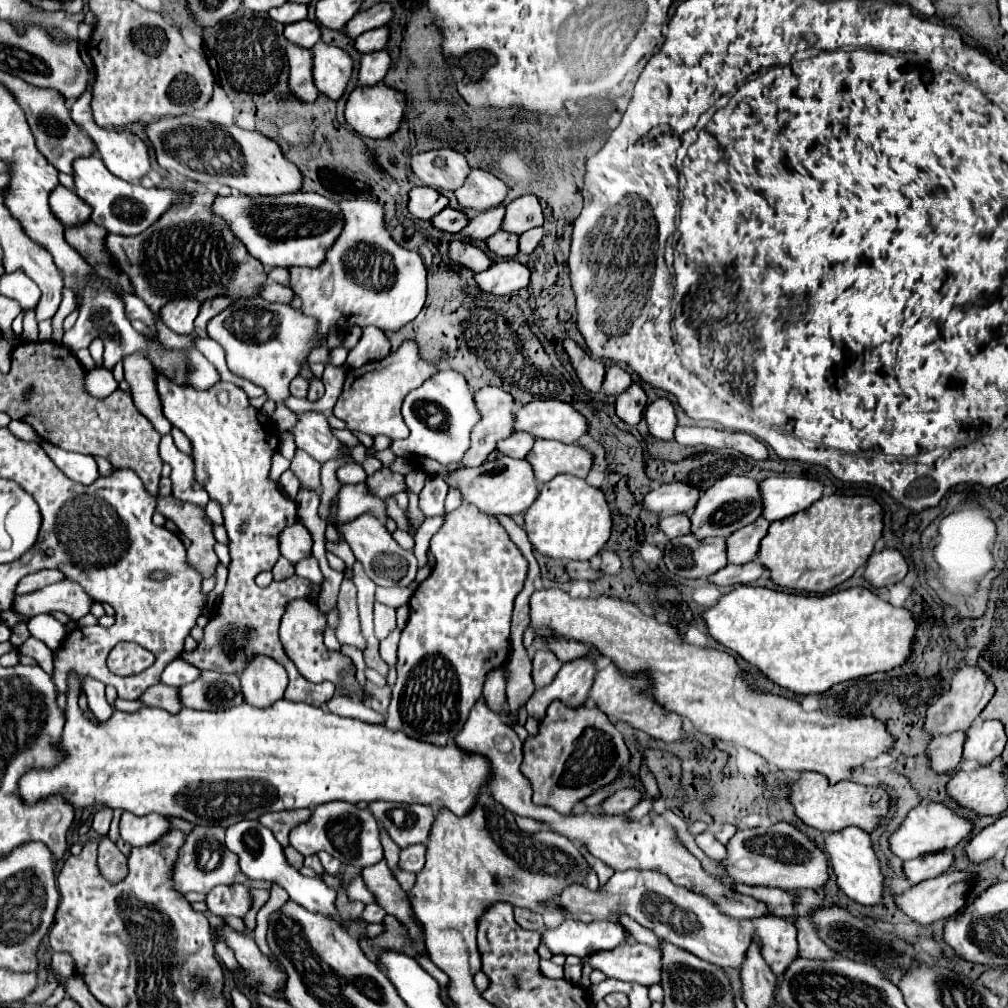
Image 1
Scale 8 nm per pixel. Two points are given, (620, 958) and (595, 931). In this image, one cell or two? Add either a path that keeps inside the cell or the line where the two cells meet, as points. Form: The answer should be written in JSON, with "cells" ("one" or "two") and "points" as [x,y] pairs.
{"cells":"two","points":[[583,959],[587,958],[588,956],[591,956],[592,954],[600,953],[601,951],[615,950],[618,946],[624,945],[626,943]]}

